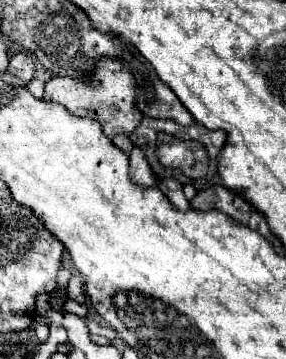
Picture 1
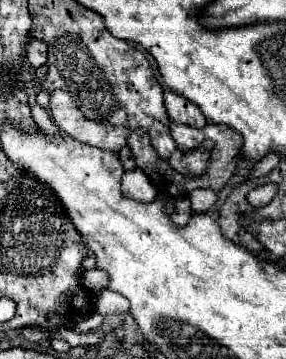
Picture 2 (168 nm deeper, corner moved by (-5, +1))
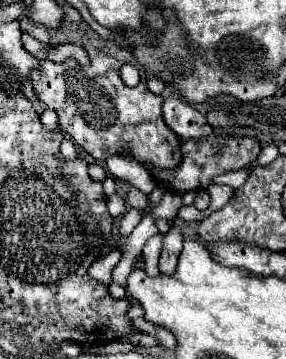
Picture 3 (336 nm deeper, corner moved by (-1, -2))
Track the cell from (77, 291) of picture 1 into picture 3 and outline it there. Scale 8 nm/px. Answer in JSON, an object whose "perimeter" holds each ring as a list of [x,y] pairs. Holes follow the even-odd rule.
{"perimeter":[[[114,247],[106,257],[94,261],[88,269],[88,275],[94,277],[98,283],[102,285],[110,285],[112,283],[112,269],[116,267],[116,263],[120,261],[120,249]]]}

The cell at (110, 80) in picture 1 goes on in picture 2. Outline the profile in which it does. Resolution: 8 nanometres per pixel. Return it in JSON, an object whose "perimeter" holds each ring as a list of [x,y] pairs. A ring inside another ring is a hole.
{"perimeter":[[[64,90],[52,92],[50,116],[54,118],[54,122],[58,124],[58,128],[64,134],[68,134],[84,144],[90,144],[90,146],[96,146],[102,150],[110,150],[110,152],[120,152],[120,148],[126,146],[126,138],[130,134],[130,130],[124,126],[110,128],[110,126],[102,126],[94,120],[84,118],[80,108],[70,98],[70,94]]]}

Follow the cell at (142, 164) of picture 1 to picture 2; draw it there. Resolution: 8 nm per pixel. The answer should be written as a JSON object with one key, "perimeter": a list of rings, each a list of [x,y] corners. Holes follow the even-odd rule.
{"perimeter":[[[130,170],[122,176],[122,194],[138,202],[152,202],[156,198],[156,188],[150,184],[142,170]]]}

